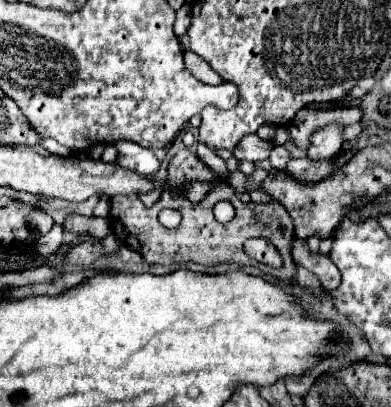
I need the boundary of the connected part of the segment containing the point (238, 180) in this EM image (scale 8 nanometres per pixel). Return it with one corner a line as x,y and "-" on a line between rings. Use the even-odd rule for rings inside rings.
236,170
236,172
230,172
230,174
228,174
228,182
230,182
230,186
232,186
234,190
244,192
246,186
248,186
248,182
250,182
250,178
248,178
244,172

